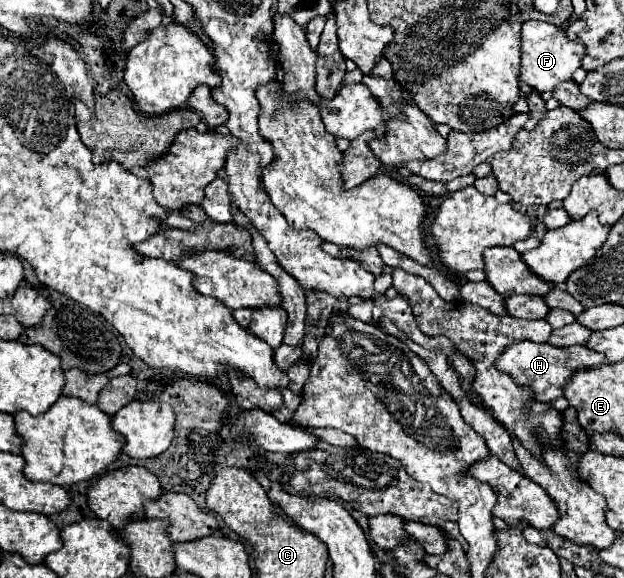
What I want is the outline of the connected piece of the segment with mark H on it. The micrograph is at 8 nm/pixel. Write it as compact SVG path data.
M518 342L504 348L500 358L496 360L496 368L500 372L506 372L512 376L512 380L518 386L530 386L534 392L534 400L548 402L562 396L564 382L580 368L594 368L604 364L606 358L600 356L600 352L594 352L586 346L568 346L568 348L556 348L552 344L536 344L536 342Z

